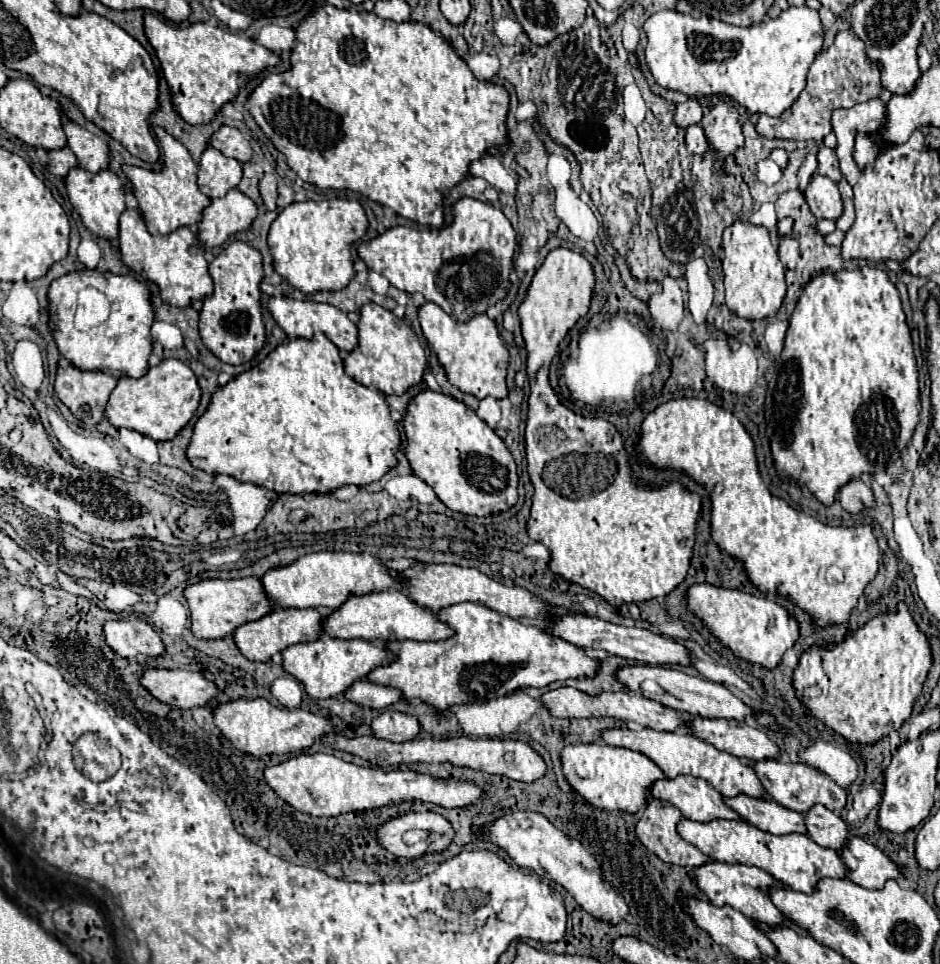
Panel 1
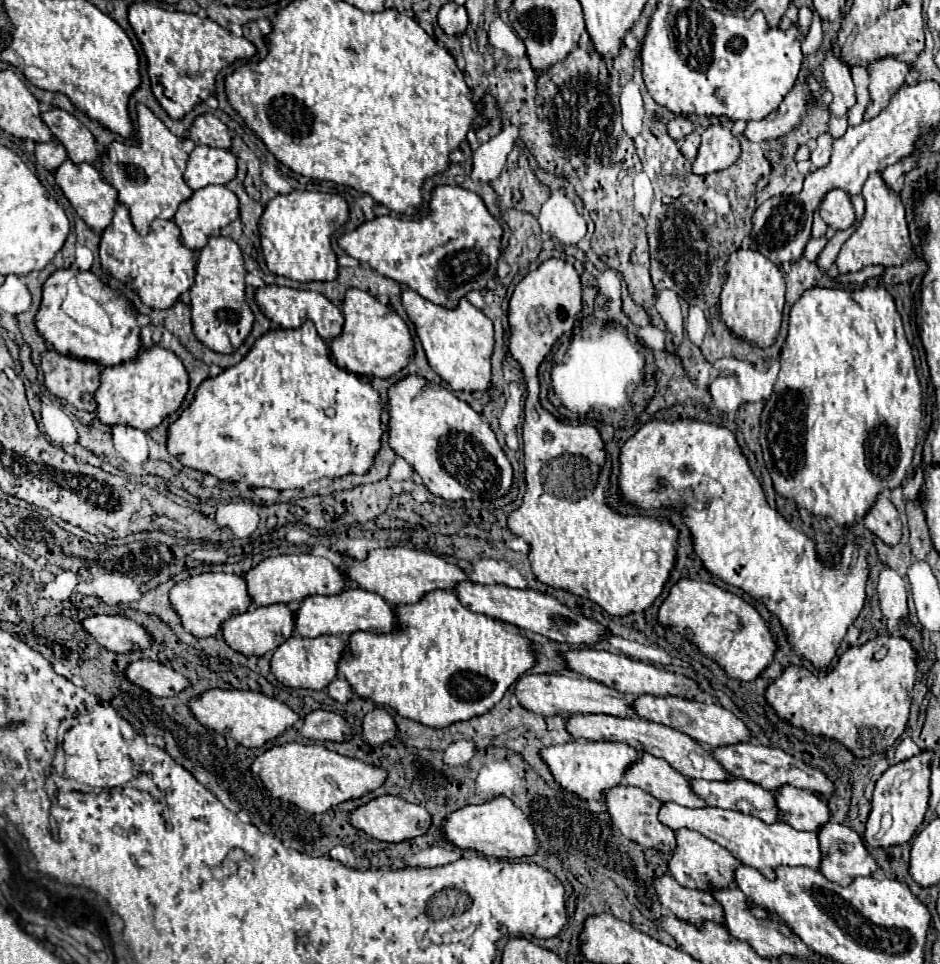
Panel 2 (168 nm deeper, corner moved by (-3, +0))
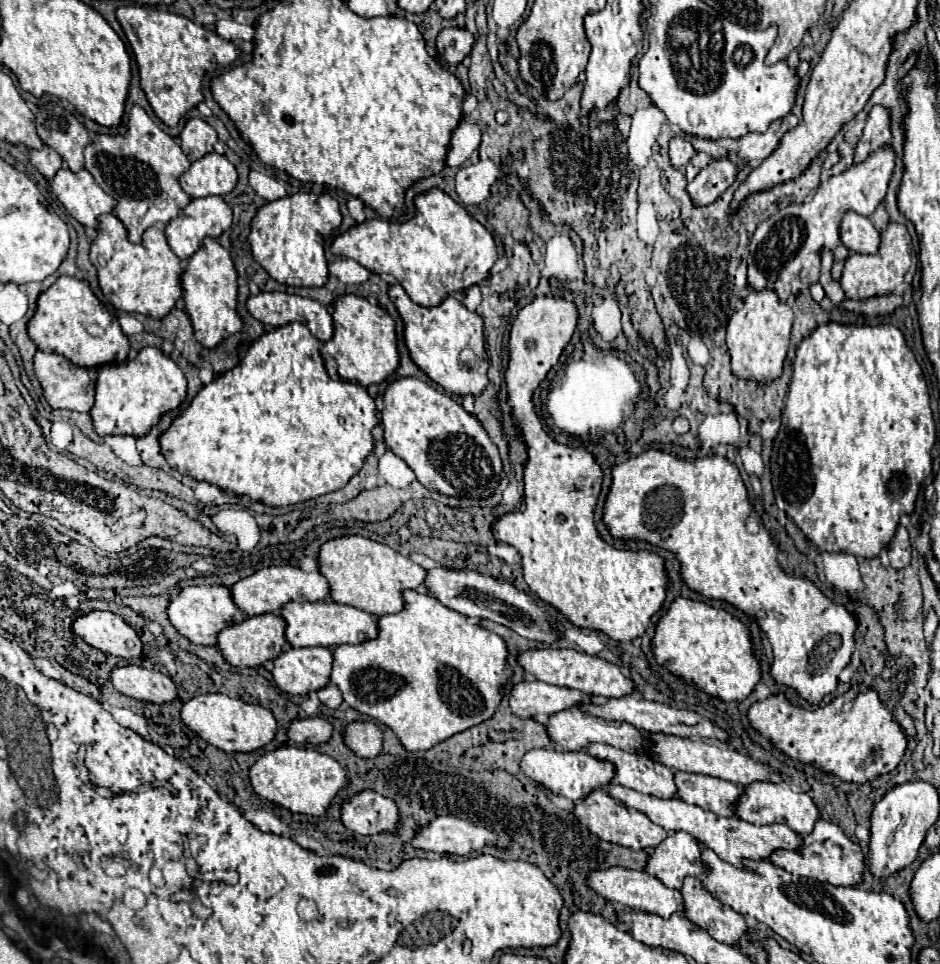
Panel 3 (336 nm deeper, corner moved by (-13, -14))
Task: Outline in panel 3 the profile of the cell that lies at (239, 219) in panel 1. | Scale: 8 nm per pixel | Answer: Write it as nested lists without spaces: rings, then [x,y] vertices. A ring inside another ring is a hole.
[[[206,196],[206,198],[194,198],[180,214],[174,218],[166,228],[168,244],[174,250],[174,254],[182,260],[188,260],[192,254],[196,254],[204,242],[204,238],[218,238],[222,232],[226,232],[232,226],[232,210],[220,196]]]

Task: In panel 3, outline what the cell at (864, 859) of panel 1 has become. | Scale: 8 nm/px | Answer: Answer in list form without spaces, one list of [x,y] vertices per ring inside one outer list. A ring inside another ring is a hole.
[[[818,820],[814,832],[810,836],[804,836],[804,840],[806,848],[802,848],[802,852],[774,852],[774,860],[770,862],[796,876],[828,882],[832,886],[858,886],[862,882],[864,852],[854,840],[850,840],[844,834],[842,828],[838,828],[828,820]]]

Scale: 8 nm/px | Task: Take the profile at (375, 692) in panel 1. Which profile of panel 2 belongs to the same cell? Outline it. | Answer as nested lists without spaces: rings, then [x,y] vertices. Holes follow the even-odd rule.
[[[342,676],[334,678],[334,680],[326,686],[326,692],[328,692],[328,696],[334,698],[336,702],[348,702],[348,700],[354,696],[350,684],[348,684],[346,678],[342,678]]]

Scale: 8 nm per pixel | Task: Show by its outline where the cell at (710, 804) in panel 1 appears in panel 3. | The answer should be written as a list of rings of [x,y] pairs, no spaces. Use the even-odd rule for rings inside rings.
[[[590,744],[586,752],[600,760],[610,760],[616,766],[614,780],[620,786],[662,800],[670,800],[678,796],[678,788],[674,784],[674,772],[668,766],[648,756],[630,754],[608,744]]]

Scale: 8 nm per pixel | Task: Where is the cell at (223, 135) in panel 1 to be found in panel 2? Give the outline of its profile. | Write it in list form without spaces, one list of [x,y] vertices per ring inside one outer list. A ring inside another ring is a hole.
[[[202,114],[202,116],[194,118],[194,122],[190,126],[190,140],[194,144],[206,144],[206,146],[224,148],[224,150],[228,150],[232,146],[232,138],[228,136],[226,124],[222,124],[212,114]]]

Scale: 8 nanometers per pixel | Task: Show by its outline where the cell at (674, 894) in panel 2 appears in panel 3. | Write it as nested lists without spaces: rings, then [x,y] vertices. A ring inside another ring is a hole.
[[[626,868],[598,870],[598,872],[592,872],[592,876],[588,876],[588,886],[620,908],[642,910],[642,912],[658,914],[662,918],[670,918],[674,912],[684,912],[682,894],[678,890],[666,888],[656,876],[650,876],[648,872],[636,872],[636,870],[626,870]]]

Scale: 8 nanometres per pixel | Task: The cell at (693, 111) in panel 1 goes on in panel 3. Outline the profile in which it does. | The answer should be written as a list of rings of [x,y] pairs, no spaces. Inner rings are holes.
[[[674,136],[670,140],[670,160],[672,160],[674,168],[680,168],[682,170],[690,162],[690,158],[694,154],[696,154],[696,150],[692,148],[692,144],[688,140],[684,140],[680,136]]]

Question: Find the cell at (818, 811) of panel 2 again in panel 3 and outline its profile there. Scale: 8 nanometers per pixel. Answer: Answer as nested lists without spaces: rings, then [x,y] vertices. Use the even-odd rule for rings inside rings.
[[[780,780],[780,782],[762,782],[762,784],[750,784],[744,790],[742,800],[734,806],[734,812],[738,818],[756,824],[756,826],[766,826],[766,824],[786,824],[790,830],[798,832],[800,836],[806,836],[814,830],[816,820],[820,820],[820,812],[812,798],[804,792],[792,792],[790,786]]]

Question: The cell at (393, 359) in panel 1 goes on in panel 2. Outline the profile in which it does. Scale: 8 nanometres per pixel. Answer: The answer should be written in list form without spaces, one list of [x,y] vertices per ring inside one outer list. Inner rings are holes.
[[[350,288],[344,294],[342,302],[344,326],[342,332],[330,342],[330,358],[342,370],[360,374],[360,376],[376,376],[376,378],[390,378],[400,372],[410,356],[414,354],[414,344],[406,322],[388,306],[380,304],[372,294]]]

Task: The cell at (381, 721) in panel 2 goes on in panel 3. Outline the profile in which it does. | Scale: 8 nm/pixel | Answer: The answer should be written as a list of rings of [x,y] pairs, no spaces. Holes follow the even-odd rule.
[[[352,722],[346,726],[344,742],[360,758],[376,758],[382,752],[384,732],[372,722]]]

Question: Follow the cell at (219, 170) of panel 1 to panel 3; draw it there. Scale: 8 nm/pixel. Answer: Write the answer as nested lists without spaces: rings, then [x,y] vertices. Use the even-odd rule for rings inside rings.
[[[216,152],[192,162],[190,170],[180,176],[180,184],[190,198],[224,196],[234,190],[238,182],[238,172],[226,156]]]

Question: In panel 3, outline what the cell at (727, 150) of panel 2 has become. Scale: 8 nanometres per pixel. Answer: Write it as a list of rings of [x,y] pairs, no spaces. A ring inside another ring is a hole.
[[[722,156],[712,160],[706,168],[702,168],[686,190],[694,204],[706,206],[712,204],[726,188],[734,184],[736,174],[736,164],[728,156]]]

